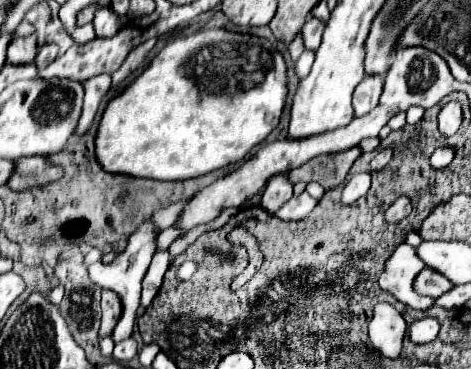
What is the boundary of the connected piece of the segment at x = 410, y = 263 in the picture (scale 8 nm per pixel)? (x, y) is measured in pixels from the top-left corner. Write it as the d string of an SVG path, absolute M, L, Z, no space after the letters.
M402 242L388 258L386 268L380 274L378 284L382 290L390 292L396 300L417 310L426 310L434 305L429 296L416 293L412 286L414 276L424 268L422 260L416 256L416 248Z

